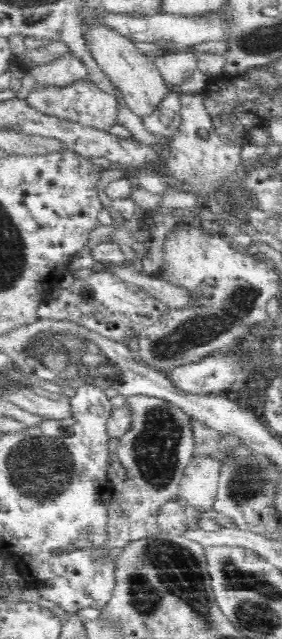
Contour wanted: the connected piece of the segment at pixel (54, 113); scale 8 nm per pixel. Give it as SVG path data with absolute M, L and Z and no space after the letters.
M89 79L77 80L60 87L34 88L25 99L28 105L47 116L78 123L88 128L109 132L116 124L118 114L116 95L104 92Z

